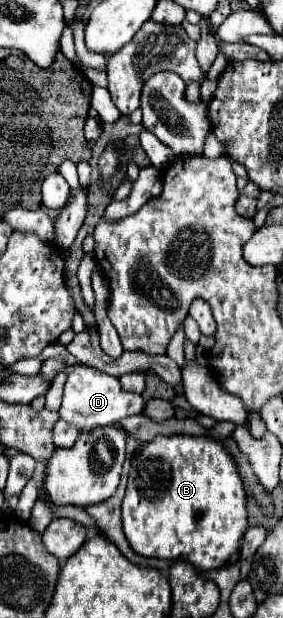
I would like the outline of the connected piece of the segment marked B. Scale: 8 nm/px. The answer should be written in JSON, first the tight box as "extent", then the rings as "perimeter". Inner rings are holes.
{"extent":[123,436,247,570],"perimeter":[[[157,436],[141,444],[131,460],[127,492],[123,498],[123,532],[131,548],[149,558],[185,560],[197,570],[221,568],[239,550],[247,520],[247,494],[229,450],[209,436]]]}

